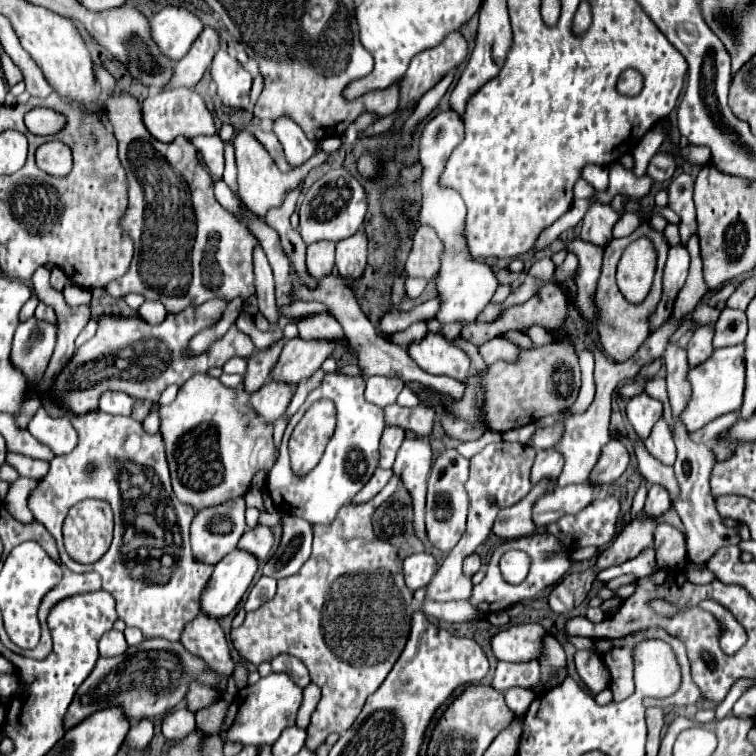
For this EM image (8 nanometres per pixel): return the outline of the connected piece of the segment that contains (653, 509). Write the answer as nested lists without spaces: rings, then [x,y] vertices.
[[[652,485],[648,489],[648,497],[646,497],[646,505],[644,505],[646,517],[656,519],[656,517],[664,515],[670,507],[672,507],[672,501],[670,501],[670,495],[666,493],[666,489],[662,489],[660,485]]]

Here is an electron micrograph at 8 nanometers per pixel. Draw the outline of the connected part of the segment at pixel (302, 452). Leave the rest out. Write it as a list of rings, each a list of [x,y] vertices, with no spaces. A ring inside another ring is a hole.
[[[328,399],[316,401],[306,411],[306,415],[294,427],[290,437],[290,461],[294,475],[302,477],[318,465],[334,427],[336,409],[332,401]]]

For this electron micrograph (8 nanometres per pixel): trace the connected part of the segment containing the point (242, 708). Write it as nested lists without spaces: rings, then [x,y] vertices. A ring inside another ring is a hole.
[[[270,673],[256,685],[238,691],[238,697],[228,707],[224,723],[220,725],[216,735],[222,739],[222,743],[234,741],[244,747],[272,745],[286,727],[294,725],[300,703],[302,703],[302,689],[296,687],[296,683],[286,673]]]

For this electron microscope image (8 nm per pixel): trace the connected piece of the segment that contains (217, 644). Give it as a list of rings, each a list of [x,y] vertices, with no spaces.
[[[198,615],[182,633],[182,645],[202,657],[220,675],[232,675],[234,663],[230,659],[228,641],[216,619]]]

